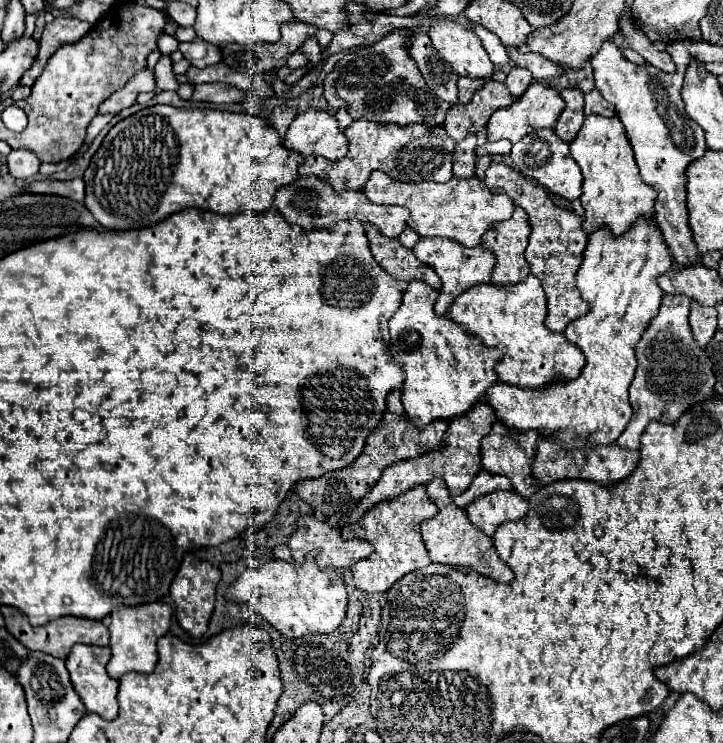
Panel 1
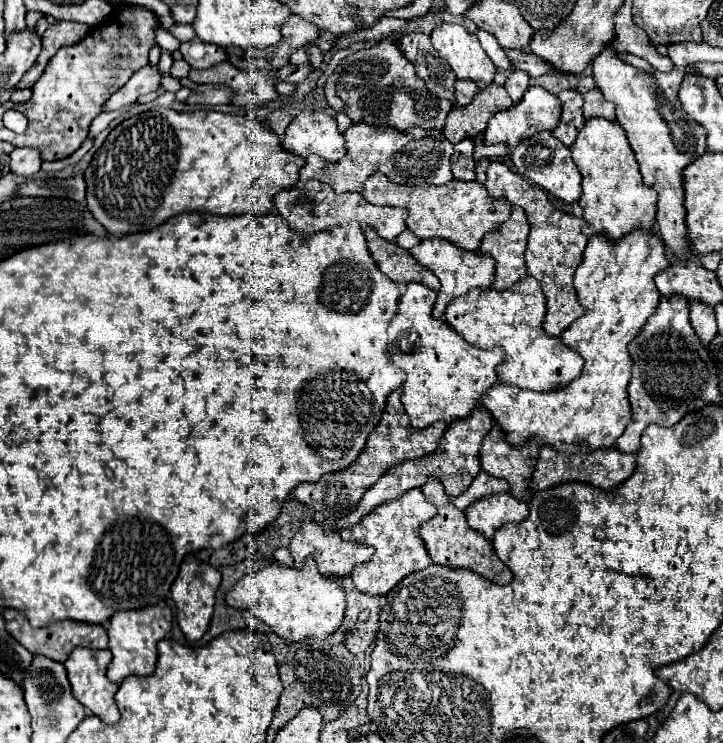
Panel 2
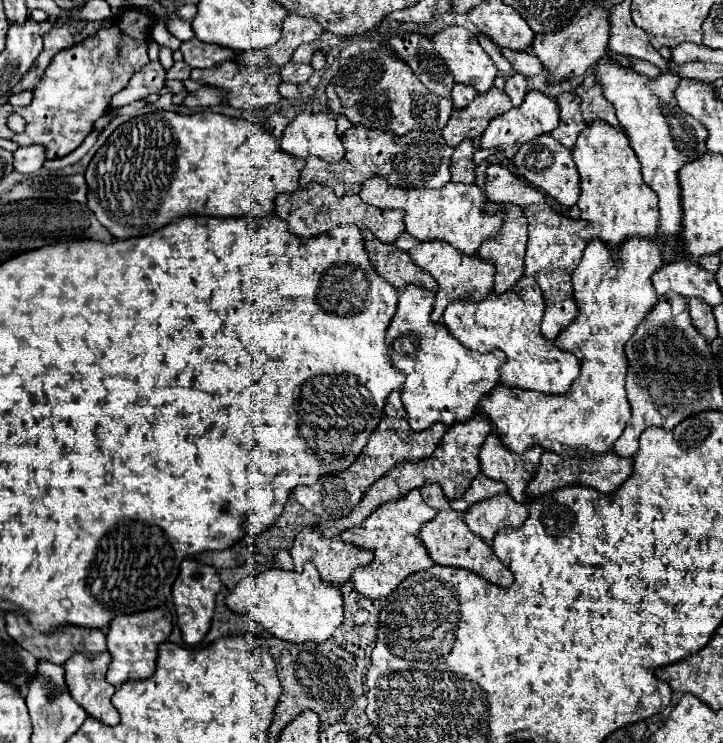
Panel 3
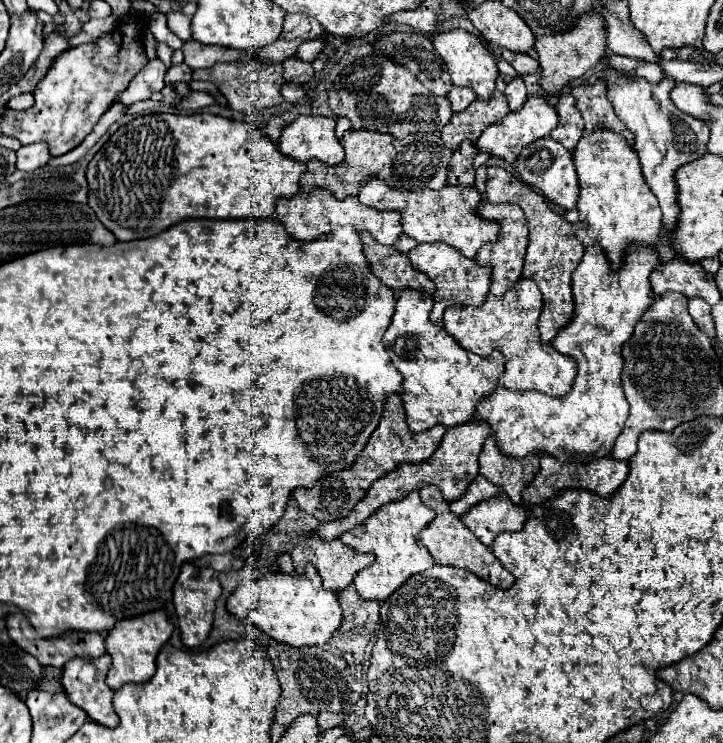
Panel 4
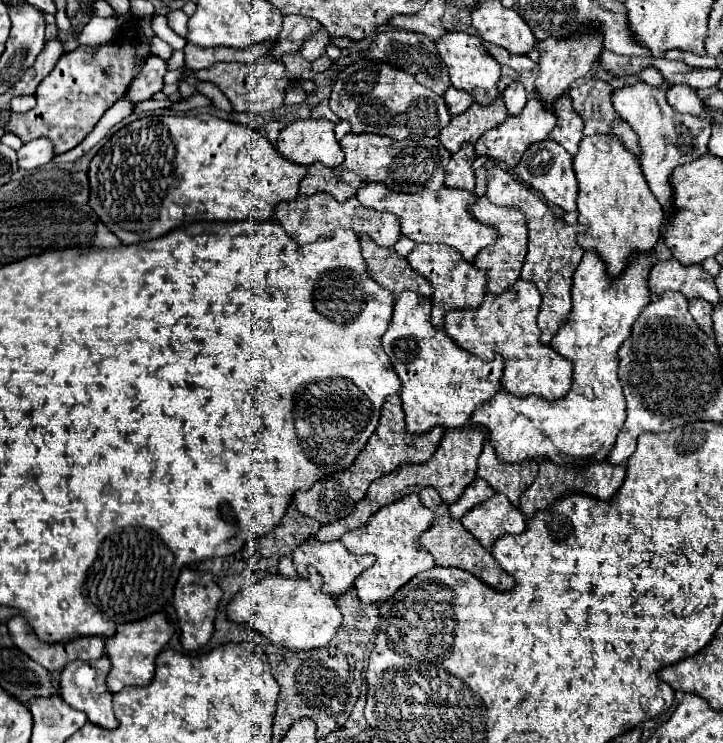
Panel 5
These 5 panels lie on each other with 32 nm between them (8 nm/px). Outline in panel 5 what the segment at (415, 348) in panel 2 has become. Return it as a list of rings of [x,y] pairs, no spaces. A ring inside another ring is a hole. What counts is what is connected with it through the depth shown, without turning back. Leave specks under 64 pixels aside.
[[[412,292],[400,294],[398,300],[394,302],[392,322],[382,338],[382,348],[388,354],[392,368],[396,370],[396,374],[402,382],[400,398],[402,398],[402,410],[406,414],[406,418],[404,418],[406,430],[410,434],[424,434],[434,426],[462,428],[464,424],[468,424],[468,418],[472,416],[472,412],[478,406],[492,400],[492,396],[502,388],[500,378],[502,378],[504,360],[500,360],[500,356],[496,354],[496,358],[492,362],[480,362],[480,358],[468,354],[460,346],[456,346],[456,342],[452,342],[448,338],[448,334],[444,334],[444,330],[436,330],[432,326],[430,308],[432,308],[430,298],[424,298],[424,296],[418,296]]]

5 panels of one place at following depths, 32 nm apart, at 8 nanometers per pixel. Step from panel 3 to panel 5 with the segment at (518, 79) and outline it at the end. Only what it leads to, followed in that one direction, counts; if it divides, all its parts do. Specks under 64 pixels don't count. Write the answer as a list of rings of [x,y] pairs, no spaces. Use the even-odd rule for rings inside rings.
[[[514,82],[510,84],[504,92],[502,92],[502,98],[504,98],[504,106],[506,106],[506,112],[508,116],[518,116],[524,108],[524,104],[528,102],[526,98],[526,90],[520,82]]]

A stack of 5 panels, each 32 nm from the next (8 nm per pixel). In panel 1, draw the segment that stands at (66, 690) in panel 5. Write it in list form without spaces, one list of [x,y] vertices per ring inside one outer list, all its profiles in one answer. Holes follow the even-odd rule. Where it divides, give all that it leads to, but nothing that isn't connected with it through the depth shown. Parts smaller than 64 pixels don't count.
[[[74,646],[70,656],[66,658],[66,668],[70,672],[70,682],[76,690],[76,694],[80,696],[80,700],[84,702],[88,712],[98,714],[104,720],[116,720],[118,718],[118,702],[116,702],[116,694],[118,694],[118,682],[108,678],[106,672],[106,664],[110,660],[110,648],[98,648],[98,646]]]

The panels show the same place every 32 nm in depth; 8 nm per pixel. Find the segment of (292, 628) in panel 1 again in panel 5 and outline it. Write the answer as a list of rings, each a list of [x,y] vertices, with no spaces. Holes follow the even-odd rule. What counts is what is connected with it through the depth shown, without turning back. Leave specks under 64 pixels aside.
[[[310,570],[310,578],[306,580],[266,576],[260,582],[242,588],[228,606],[228,620],[236,624],[250,624],[268,638],[270,644],[292,652],[326,646],[342,622],[334,598],[328,598],[328,594],[322,592],[322,578],[316,570]]]

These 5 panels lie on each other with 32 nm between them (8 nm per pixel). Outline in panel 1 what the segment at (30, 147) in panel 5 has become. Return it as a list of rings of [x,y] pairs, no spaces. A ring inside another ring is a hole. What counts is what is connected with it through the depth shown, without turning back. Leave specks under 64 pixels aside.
[[[12,150],[8,154],[8,168],[14,178],[30,178],[38,172],[40,160],[30,150]]]

